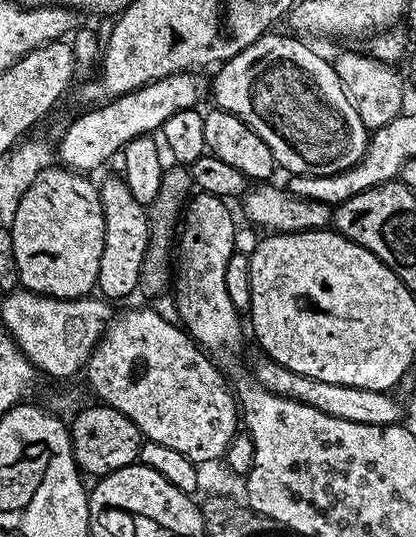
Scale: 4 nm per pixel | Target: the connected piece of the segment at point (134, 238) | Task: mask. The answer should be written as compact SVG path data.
M123 176L108 177L99 182L98 188L105 221L105 246L98 263L97 286L109 302L115 303L138 290L138 271L142 271L142 259L148 246L148 211L130 195Z

